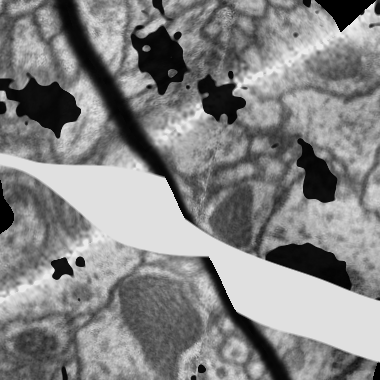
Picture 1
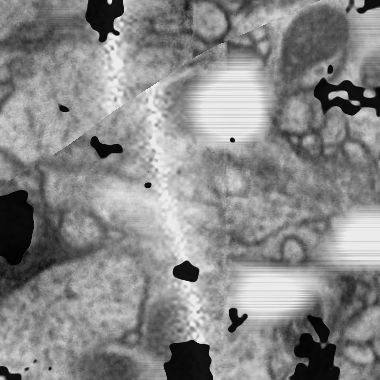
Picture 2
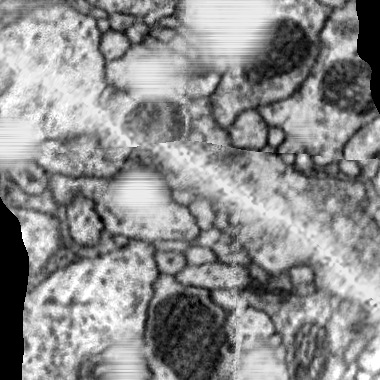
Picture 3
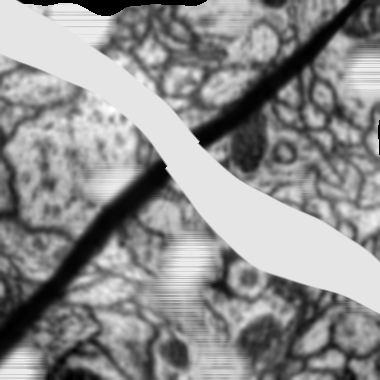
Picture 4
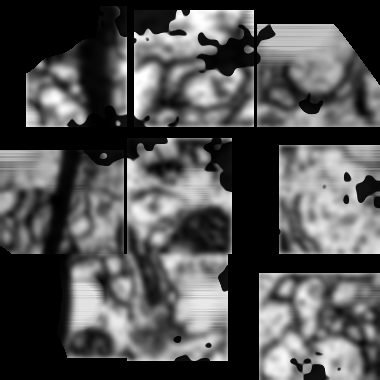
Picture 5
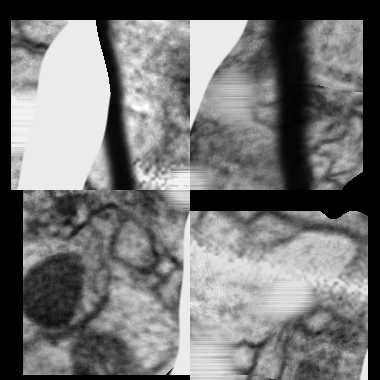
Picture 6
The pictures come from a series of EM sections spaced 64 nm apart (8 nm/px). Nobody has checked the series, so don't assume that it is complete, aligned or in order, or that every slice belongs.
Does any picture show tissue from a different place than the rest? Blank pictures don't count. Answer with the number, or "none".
none

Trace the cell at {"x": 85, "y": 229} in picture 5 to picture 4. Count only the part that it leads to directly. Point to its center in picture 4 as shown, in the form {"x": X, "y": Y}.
{"x": 293, "y": 194}

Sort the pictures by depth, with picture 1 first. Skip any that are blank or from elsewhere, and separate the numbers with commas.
1, 6, 3, 2, 4, 5

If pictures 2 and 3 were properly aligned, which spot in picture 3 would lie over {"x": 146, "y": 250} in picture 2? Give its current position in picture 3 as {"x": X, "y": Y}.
{"x": 151, "y": 256}

